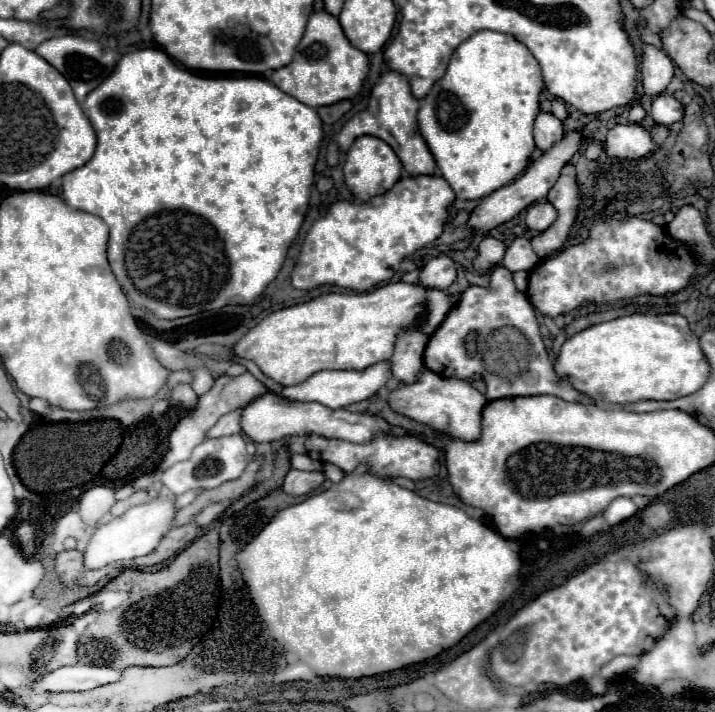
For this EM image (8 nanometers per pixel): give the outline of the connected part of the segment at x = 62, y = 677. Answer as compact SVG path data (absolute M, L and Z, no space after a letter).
M75 664L59 668L47 676L43 676L37 686L47 692L85 692L97 686L105 686L117 682L121 678L121 670L109 666L87 666Z

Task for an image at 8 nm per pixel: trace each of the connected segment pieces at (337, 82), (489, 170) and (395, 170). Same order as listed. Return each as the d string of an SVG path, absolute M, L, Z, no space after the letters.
M315 10L307 22L303 40L295 50L293 62L285 68L275 70L271 80L277 88L297 98L299 102L311 108L319 108L355 98L367 74L369 74L367 54L351 46L351 42L343 36L343 28L339 28L339 20L335 16L327 14L325 10Z
M479 30L455 48L445 76L423 98L419 130L459 200L485 198L523 174L535 150L533 124L541 92L539 62L515 36Z
M359 136L347 152L343 176L345 176L345 184L351 190L351 194L355 198L359 198L361 202L367 202L375 196L387 194L401 180L403 166L389 144L385 144L383 140L379 140L375 136Z

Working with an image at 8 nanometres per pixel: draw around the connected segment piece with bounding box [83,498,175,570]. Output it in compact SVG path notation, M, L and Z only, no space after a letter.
M157 498L157 500L149 502L149 504L135 506L135 508L127 510L123 516L117 516L117 518L109 520L109 522L97 526L91 532L87 548L83 550L83 566L87 570L99 570L99 568L103 568L107 564L133 560L133 558L149 554L159 544L159 540L171 530L173 516L175 516L173 500Z

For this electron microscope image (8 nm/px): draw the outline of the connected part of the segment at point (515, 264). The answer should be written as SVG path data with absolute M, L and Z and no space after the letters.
M515 238L513 244L507 248L505 258L503 258L503 266L509 272L517 272L517 270L531 270L535 268L535 264L539 264L539 256L533 252L531 242L527 238Z

